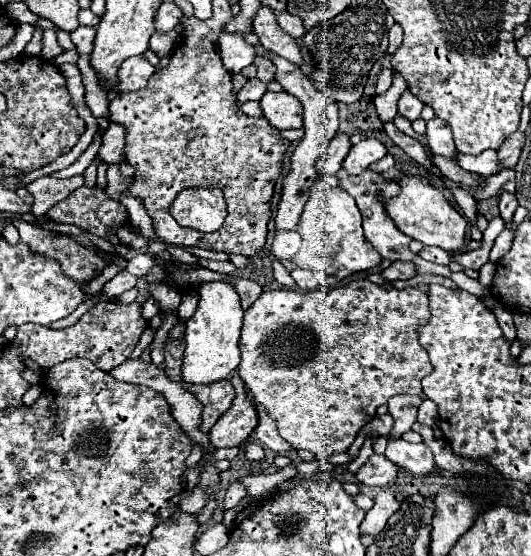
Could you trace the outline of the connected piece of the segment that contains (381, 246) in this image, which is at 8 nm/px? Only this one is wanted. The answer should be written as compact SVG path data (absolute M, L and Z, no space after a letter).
M339 170L339 172L337 172L337 178L339 178L339 182L341 182L341 188L343 188L345 192L349 192L349 194L357 200L357 206L359 206L359 210L361 210L361 214L363 214L365 238L375 246L375 250L377 250L383 258L393 260L393 262L395 262L395 260L413 260L413 262L417 264L417 272L419 272L419 274L431 272L431 274L447 276L447 278L451 278L461 290L467 290L467 292L471 292L471 294L475 294L475 296L479 296L479 298L491 294L489 288L485 288L485 286L479 284L477 280L469 278L465 272L451 272L449 266L441 266L441 264L427 262L427 260L423 260L421 256L417 256L417 254L413 254L413 252L409 250L409 242L411 242L409 236L405 236L403 232L399 232L397 226L387 218L387 212L385 212L385 200L387 200L387 196L397 196L397 192L401 190L399 184L395 184L393 180L387 180L387 178L383 178L381 174L375 174L375 172L371 172L371 170L365 170L365 172L357 174L357 176L351 176L351 174L347 174L345 170Z

